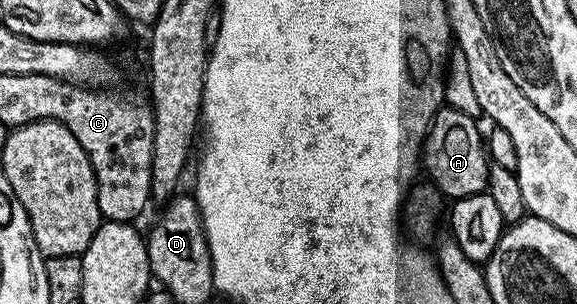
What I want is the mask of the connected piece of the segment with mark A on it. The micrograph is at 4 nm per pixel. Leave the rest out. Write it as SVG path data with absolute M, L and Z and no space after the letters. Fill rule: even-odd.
M443 105L433 114L429 131L421 149L420 162L423 171L436 185L446 200L456 201L472 195L482 194L489 183L489 167L491 160L483 142L483 131L477 128L478 120L467 113L459 113L459 109Z

